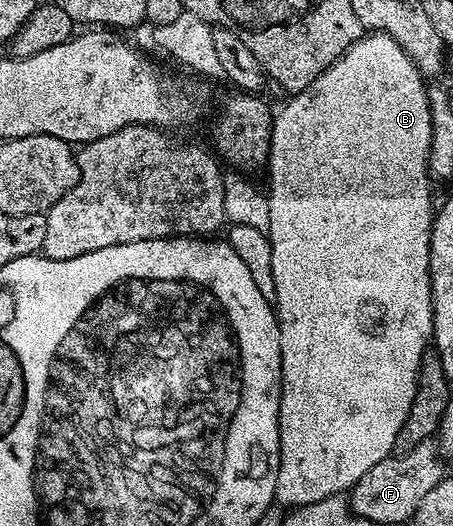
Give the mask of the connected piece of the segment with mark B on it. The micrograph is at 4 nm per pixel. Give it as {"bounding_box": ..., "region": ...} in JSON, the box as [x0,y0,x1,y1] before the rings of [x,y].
{"bounding_box":[265,33,435,509],"region":[[[367,33],[357,40],[345,55],[329,69],[325,69],[319,78],[314,79],[304,91],[290,96],[291,104],[283,111],[283,135],[291,139],[291,147],[272,146],[267,160],[266,170],[271,171],[271,188],[265,191],[268,201],[269,225],[267,227],[267,240],[271,243],[271,256],[273,257],[273,285],[275,297],[273,300],[274,310],[279,320],[279,336],[281,337],[281,361],[283,362],[283,382],[279,396],[279,472],[277,473],[277,489],[275,490],[275,503],[283,506],[283,509],[304,507],[310,503],[316,503],[322,499],[328,499],[330,495],[343,495],[350,492],[351,486],[369,473],[373,465],[377,465],[382,459],[388,458],[396,450],[399,433],[411,412],[411,406],[415,403],[415,392],[419,389],[419,376],[424,355],[428,354],[429,344],[433,339],[435,326],[433,325],[433,305],[431,304],[431,225],[433,222],[433,206],[431,207],[431,185],[429,178],[428,156],[431,153],[431,113],[428,103],[428,88],[425,86],[424,76],[412,63],[411,59],[397,45],[397,41],[390,39],[382,33]]]}

